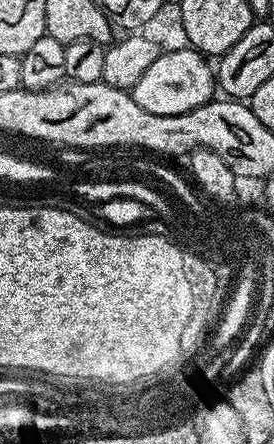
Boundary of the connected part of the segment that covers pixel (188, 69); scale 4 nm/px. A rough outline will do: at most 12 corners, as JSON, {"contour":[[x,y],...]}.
{"contour":[[186,45],[163,50],[132,89],[148,113],[179,115],[216,95],[216,71]]}

